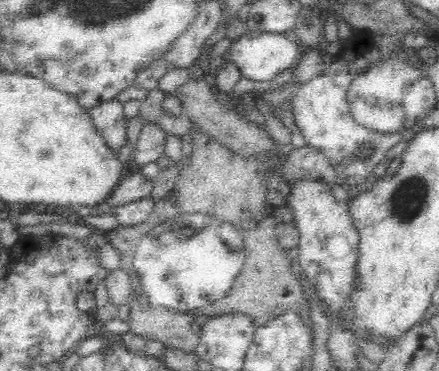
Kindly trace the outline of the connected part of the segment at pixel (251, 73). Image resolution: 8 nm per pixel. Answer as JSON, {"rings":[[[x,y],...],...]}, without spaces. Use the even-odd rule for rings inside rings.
{"rings":[[[259,30],[245,32],[232,45],[231,61],[239,68],[241,75],[253,81],[269,81],[281,75],[283,71],[291,69],[295,59],[302,52],[300,43],[288,39],[284,33],[269,33]]]}

